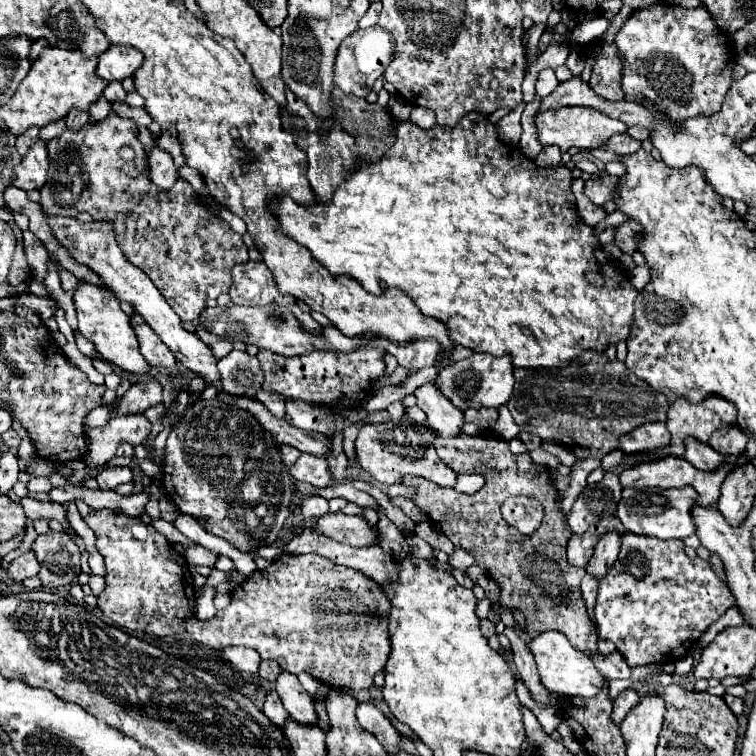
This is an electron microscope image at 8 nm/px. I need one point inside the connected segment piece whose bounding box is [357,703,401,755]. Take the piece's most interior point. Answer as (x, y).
(370, 717)

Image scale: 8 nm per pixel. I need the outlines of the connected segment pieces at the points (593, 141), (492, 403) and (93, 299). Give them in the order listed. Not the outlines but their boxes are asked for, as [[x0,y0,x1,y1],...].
[[535,107,627,153],[435,353,513,411],[73,279,149,373]]

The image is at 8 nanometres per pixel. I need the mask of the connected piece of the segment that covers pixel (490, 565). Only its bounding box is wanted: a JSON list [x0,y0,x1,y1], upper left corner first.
[401,427,599,657]

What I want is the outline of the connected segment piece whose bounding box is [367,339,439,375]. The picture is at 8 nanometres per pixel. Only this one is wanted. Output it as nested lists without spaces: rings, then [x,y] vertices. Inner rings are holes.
[[[373,339],[367,345],[386,349],[396,357],[401,367],[409,371],[409,375],[417,373],[423,367],[431,367],[439,351],[439,343],[435,339],[417,339],[403,346],[397,346],[385,339]]]

